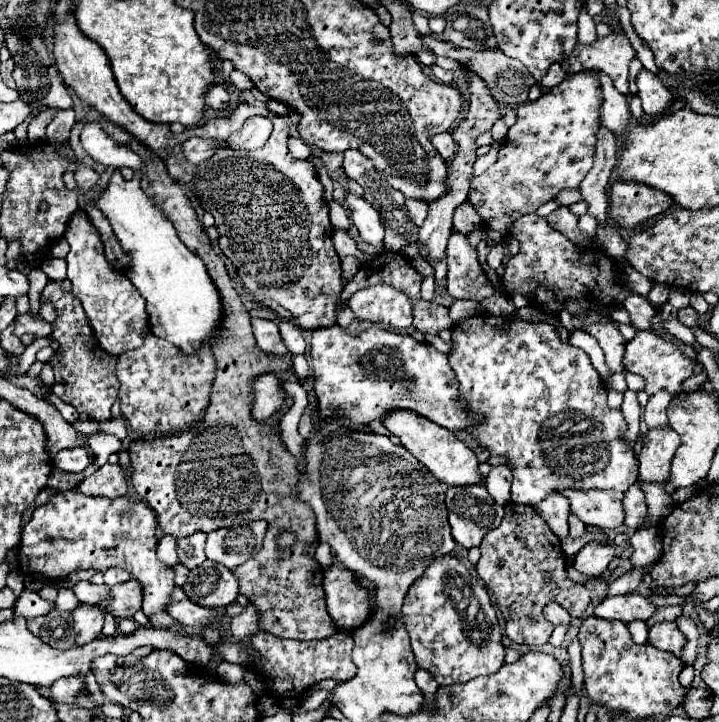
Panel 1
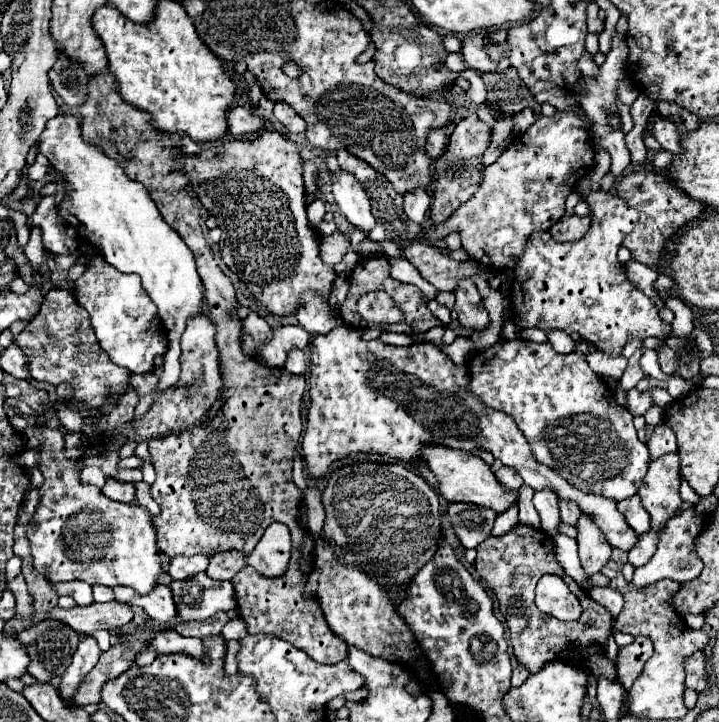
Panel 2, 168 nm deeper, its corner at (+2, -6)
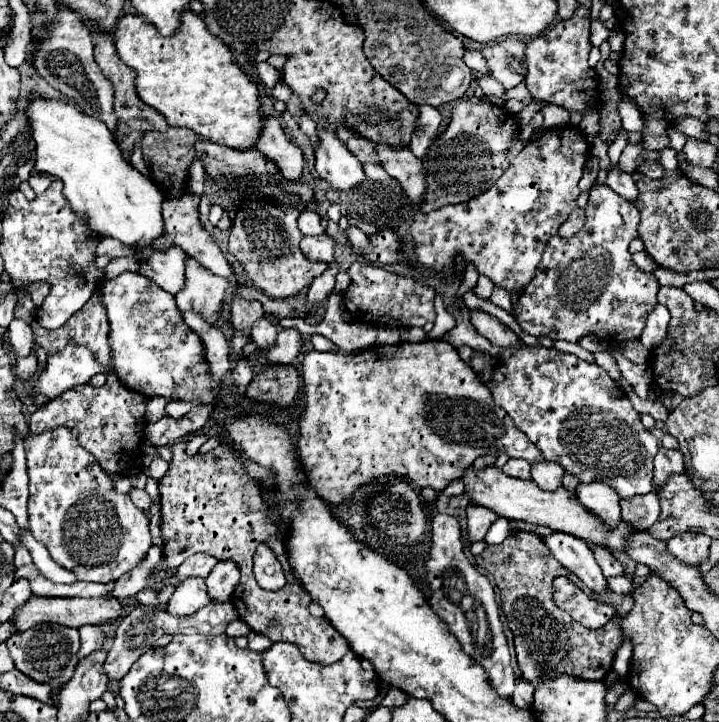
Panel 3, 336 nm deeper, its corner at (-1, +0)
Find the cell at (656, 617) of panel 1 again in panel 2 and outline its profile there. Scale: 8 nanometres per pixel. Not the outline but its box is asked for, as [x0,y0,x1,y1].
[618,636,652,690]

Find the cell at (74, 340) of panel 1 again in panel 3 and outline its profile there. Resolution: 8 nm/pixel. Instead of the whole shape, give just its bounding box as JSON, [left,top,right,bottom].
[29,292,115,374]

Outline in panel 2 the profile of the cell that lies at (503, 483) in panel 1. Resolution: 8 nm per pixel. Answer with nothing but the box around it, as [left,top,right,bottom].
[496,466,524,490]

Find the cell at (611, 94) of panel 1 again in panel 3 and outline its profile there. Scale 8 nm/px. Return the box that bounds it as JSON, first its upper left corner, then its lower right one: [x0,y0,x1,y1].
[607,164,637,202]

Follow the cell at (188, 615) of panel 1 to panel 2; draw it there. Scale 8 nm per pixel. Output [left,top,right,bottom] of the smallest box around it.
[114,584,178,624]

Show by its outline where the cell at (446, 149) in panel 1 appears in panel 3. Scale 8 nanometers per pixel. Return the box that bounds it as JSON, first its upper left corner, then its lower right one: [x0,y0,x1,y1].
[411,106,441,158]

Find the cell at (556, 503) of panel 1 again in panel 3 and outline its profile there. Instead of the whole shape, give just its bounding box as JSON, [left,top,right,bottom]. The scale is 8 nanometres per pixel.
[531,460,565,492]

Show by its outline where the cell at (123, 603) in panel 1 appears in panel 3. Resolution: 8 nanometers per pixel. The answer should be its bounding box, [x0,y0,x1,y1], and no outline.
[13,596,123,630]

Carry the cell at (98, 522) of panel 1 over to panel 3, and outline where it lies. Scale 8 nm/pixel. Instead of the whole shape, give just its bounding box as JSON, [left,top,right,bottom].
[25,426,153,582]

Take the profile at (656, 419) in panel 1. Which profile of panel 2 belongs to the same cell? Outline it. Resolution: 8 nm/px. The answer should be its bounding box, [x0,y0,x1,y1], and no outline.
[648,424,676,460]

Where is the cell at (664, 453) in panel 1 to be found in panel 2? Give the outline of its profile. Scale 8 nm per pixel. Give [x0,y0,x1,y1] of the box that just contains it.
[640,454,682,530]

